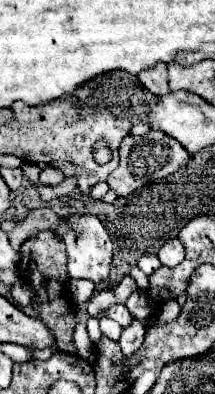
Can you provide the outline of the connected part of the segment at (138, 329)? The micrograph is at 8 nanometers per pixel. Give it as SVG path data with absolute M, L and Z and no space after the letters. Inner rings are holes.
M132 319L132 323L122 329L122 335L118 339L118 343L122 347L122 353L128 355L128 357L132 353L136 353L136 349L140 349L140 345L142 345L144 333L146 333L146 327L138 319Z

